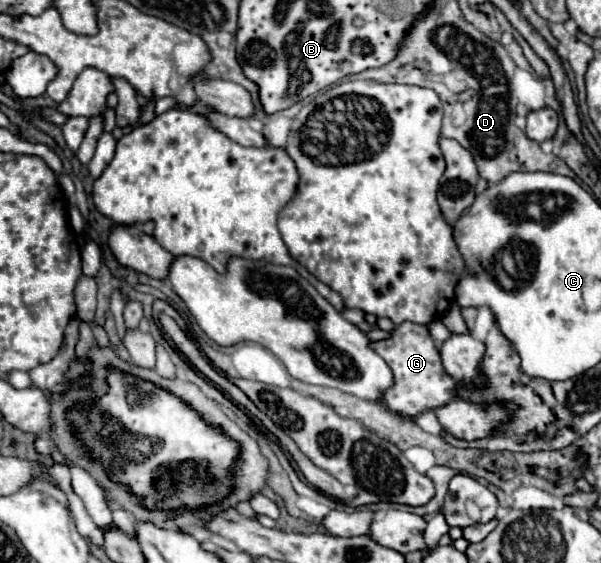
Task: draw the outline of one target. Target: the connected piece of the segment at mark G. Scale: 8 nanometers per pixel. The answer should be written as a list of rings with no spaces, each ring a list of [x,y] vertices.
[[[403,322],[391,330],[389,338],[371,342],[371,346],[393,370],[395,382],[393,382],[393,386],[389,386],[389,390],[385,390],[383,404],[395,414],[415,418],[421,412],[431,410],[431,412],[435,412],[435,416],[445,432],[449,432],[457,440],[467,440],[467,442],[485,438],[485,434],[493,434],[493,430],[497,430],[497,426],[509,422],[509,418],[513,416],[513,408],[509,408],[509,406],[497,406],[497,402],[493,402],[493,406],[481,406],[481,404],[463,400],[457,394],[457,390],[455,390],[457,384],[441,366],[439,350],[437,350],[435,342],[431,340],[427,326]]]

